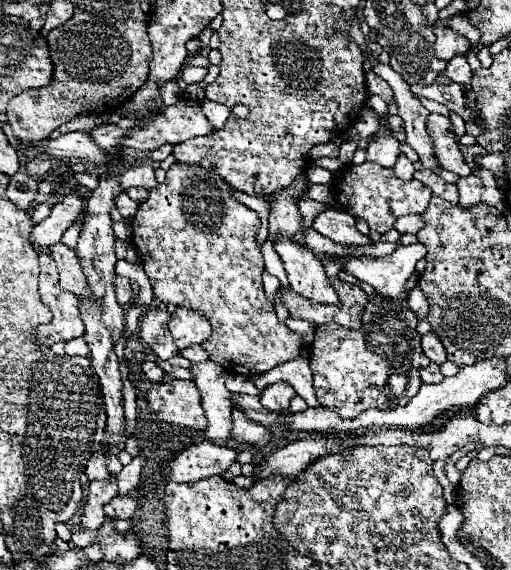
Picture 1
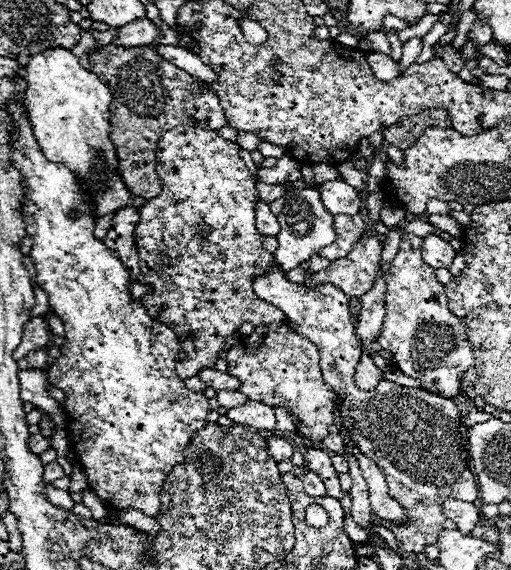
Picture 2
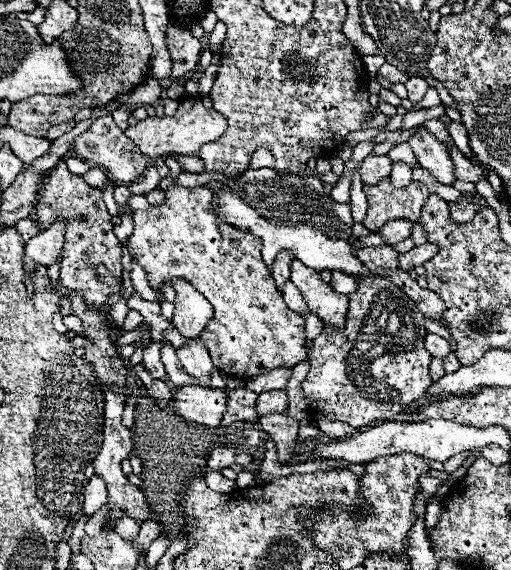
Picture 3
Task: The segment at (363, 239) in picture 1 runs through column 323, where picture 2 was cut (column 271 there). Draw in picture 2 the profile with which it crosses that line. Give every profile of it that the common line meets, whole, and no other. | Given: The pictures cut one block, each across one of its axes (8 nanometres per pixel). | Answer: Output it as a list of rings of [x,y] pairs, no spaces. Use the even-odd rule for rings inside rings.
[[[262,200],[256,202],[256,226],[262,236],[276,236],[280,232],[276,216],[270,212],[270,206]]]

